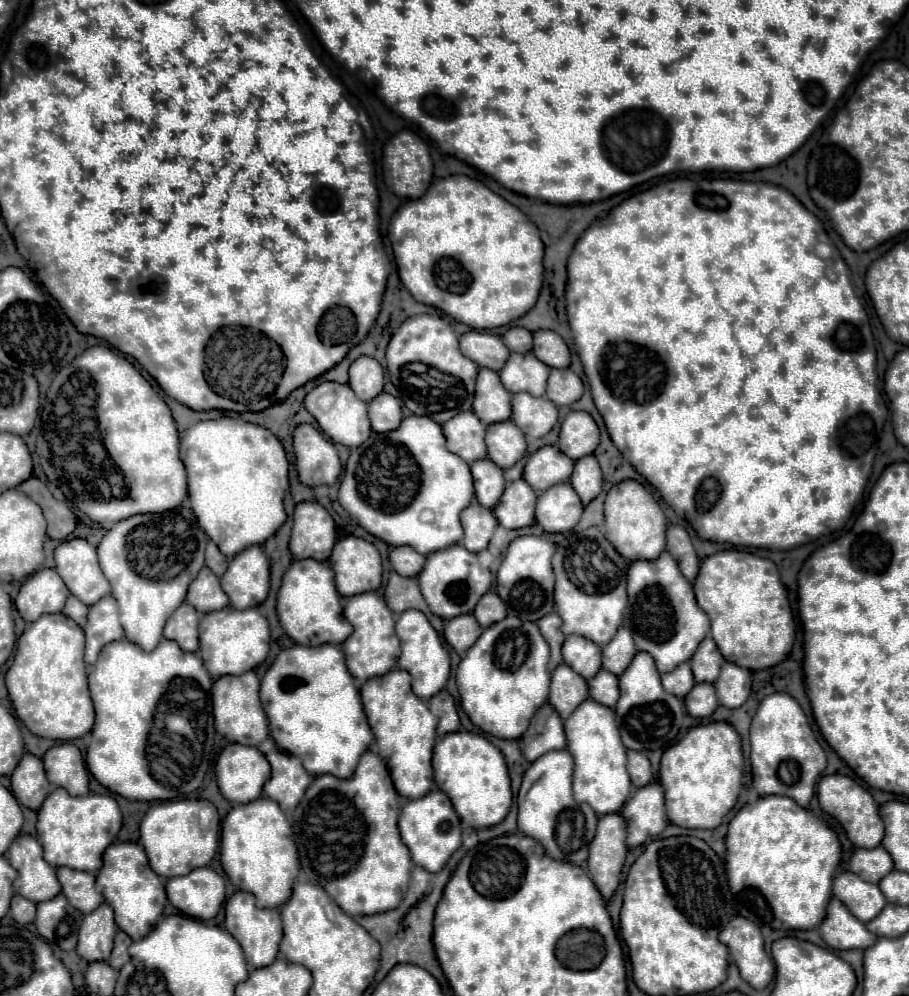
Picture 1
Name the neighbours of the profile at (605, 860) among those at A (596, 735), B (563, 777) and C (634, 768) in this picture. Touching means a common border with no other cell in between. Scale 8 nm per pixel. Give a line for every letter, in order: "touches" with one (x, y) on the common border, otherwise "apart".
A: touches (609, 813)
B: touches (591, 841)
C: apart

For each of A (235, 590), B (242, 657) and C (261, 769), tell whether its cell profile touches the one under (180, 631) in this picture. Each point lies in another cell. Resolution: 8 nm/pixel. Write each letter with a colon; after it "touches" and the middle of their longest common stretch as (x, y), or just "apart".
A: apart
B: touches (198, 634)
C: apart

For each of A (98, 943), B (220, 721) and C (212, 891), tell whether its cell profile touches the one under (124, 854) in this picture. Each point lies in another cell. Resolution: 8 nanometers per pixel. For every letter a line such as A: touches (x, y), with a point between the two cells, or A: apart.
A: touches (113, 912)
B: apart
C: touches (165, 891)

